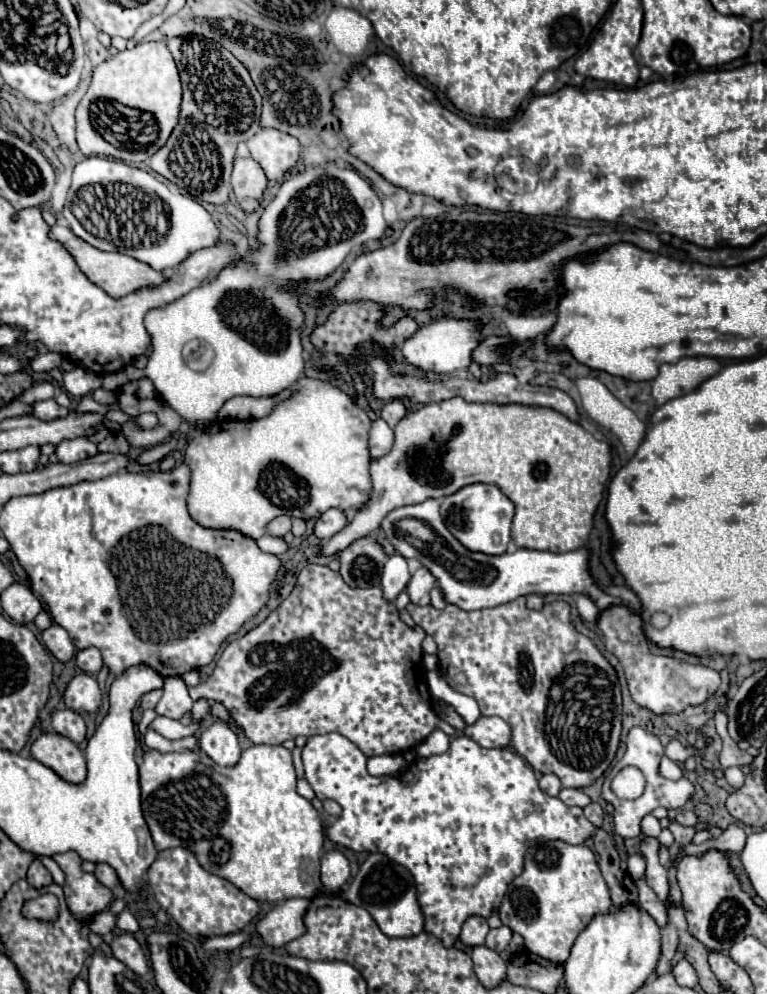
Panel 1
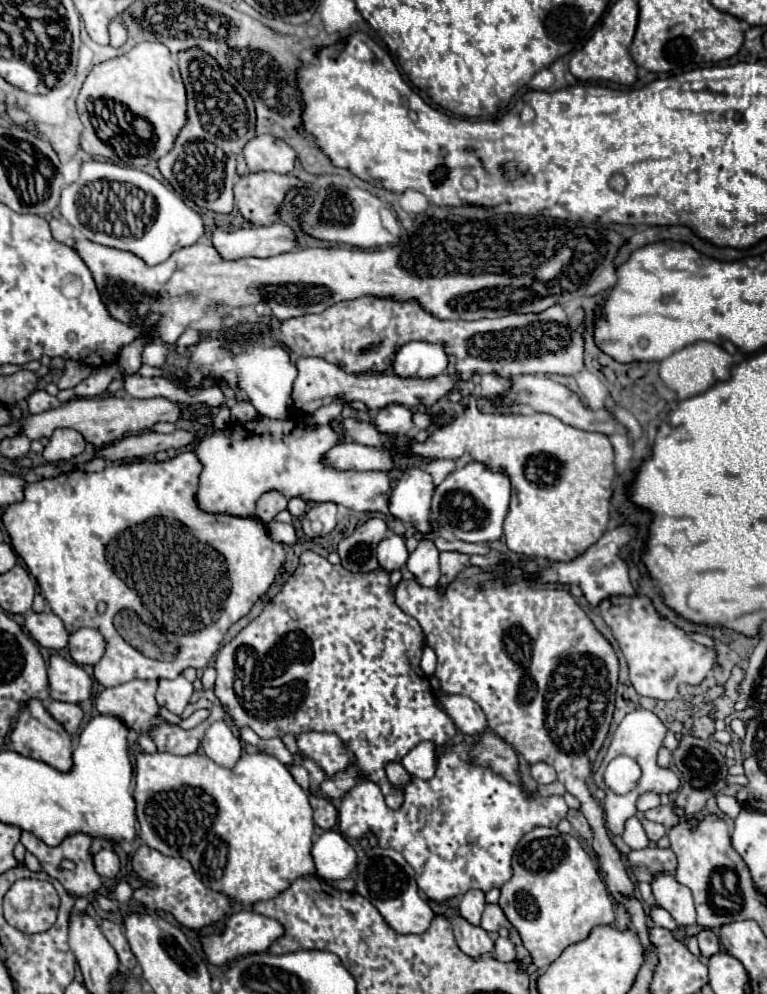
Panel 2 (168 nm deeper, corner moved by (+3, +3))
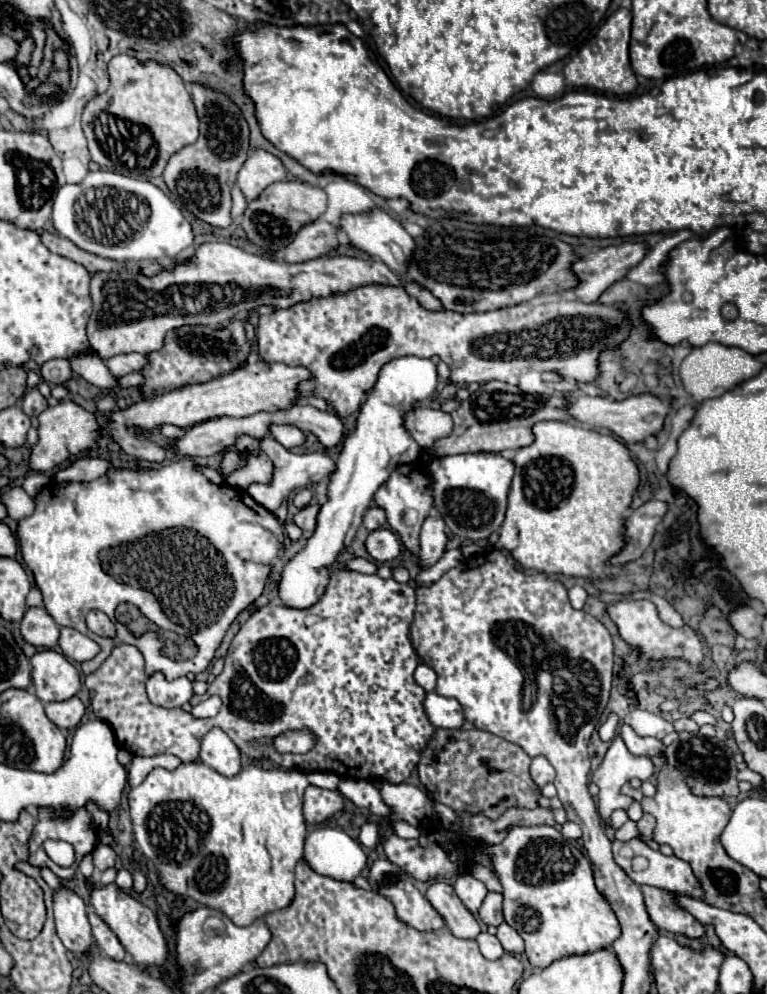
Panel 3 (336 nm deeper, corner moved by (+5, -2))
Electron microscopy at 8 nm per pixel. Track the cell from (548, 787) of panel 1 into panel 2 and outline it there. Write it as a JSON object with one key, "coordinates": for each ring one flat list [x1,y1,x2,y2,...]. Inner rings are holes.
{"coordinates":[[536,763,536,765,532,765,532,777,538,785,550,785,556,781,556,771,552,765]]}

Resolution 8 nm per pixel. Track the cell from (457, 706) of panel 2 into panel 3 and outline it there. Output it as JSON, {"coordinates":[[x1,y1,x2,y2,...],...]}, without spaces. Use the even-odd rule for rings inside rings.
{"coordinates":[[436,692,426,694,424,700,426,716,436,728,462,728,464,724,464,714,462,706,454,698,444,698]]}

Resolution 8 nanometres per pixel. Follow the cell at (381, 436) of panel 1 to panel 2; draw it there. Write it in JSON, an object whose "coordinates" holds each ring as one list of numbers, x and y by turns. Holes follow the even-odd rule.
{"coordinates":[[396,403,380,409,378,415,374,417,374,423,378,431,384,431,384,435,392,435,392,437,402,437,410,433,410,429,414,427,412,413,404,405,396,405]]}

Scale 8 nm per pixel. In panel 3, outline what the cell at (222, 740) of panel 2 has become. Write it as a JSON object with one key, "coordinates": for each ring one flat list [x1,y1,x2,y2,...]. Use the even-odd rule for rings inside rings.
{"coordinates":[[212,728,202,738,200,760,222,776,236,776,240,772,240,750,220,728]]}

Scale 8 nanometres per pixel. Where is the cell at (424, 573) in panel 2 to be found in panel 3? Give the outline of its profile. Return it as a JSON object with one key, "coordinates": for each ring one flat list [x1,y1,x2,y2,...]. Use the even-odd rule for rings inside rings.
{"coordinates":[[428,516,420,530,420,550,418,556,422,566,432,566,446,550,446,524,440,516]]}

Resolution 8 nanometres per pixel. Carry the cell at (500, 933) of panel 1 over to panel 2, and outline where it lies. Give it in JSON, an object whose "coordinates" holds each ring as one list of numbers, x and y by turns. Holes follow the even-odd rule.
{"coordinates":[[486,905,480,927,482,927,484,931,488,931,488,933,498,933,498,929,510,927,510,923,508,923,506,915,502,913,502,909,500,909,498,905]]}

